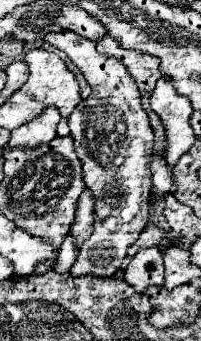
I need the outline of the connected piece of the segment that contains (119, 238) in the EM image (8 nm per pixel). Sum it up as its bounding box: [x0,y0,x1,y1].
[44,30,154,278]

